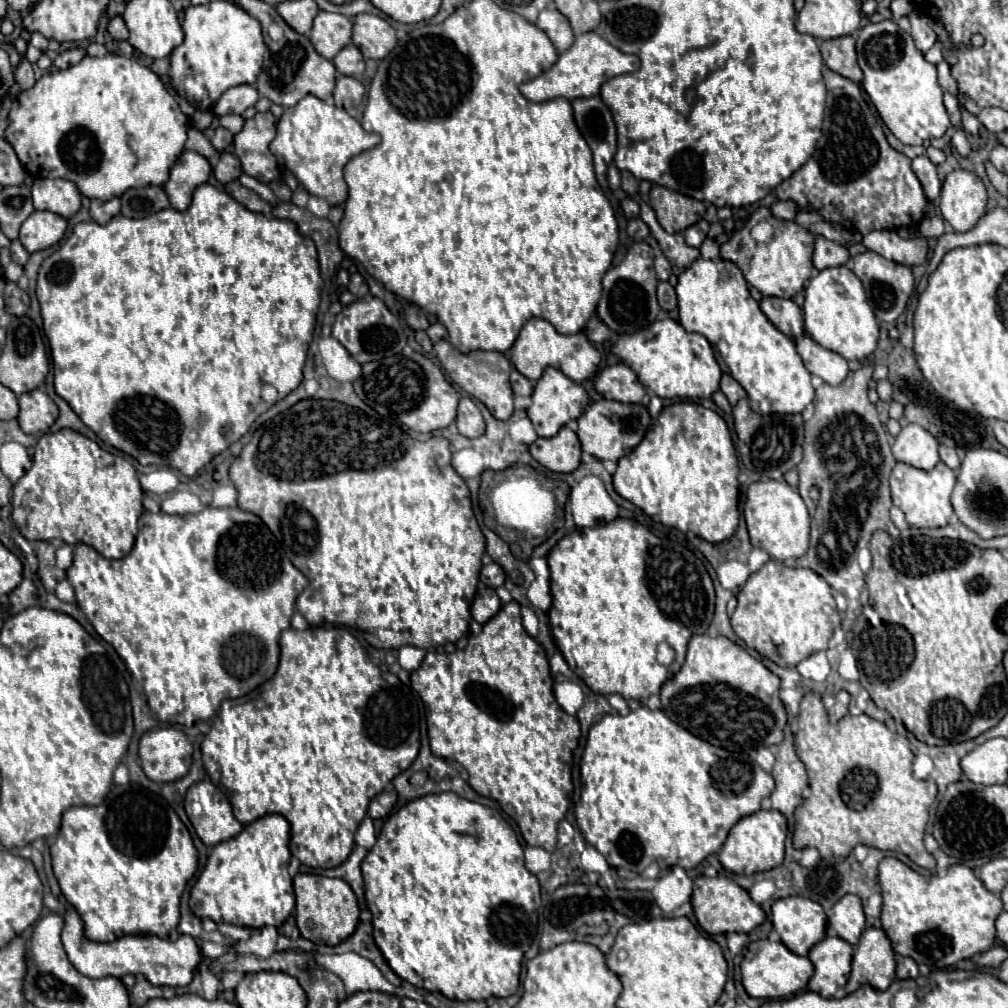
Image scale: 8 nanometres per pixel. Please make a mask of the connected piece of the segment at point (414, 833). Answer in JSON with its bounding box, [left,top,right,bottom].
[362,793,541,1001]

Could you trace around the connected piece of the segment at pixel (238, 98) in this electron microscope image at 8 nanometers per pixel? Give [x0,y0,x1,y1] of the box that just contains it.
[214,85,258,117]

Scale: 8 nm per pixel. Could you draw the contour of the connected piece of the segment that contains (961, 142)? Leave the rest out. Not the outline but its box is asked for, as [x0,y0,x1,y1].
[952,129,970,157]

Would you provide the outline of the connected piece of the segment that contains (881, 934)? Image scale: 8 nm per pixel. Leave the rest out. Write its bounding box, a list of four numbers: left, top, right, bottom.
[846,927,896,993]

